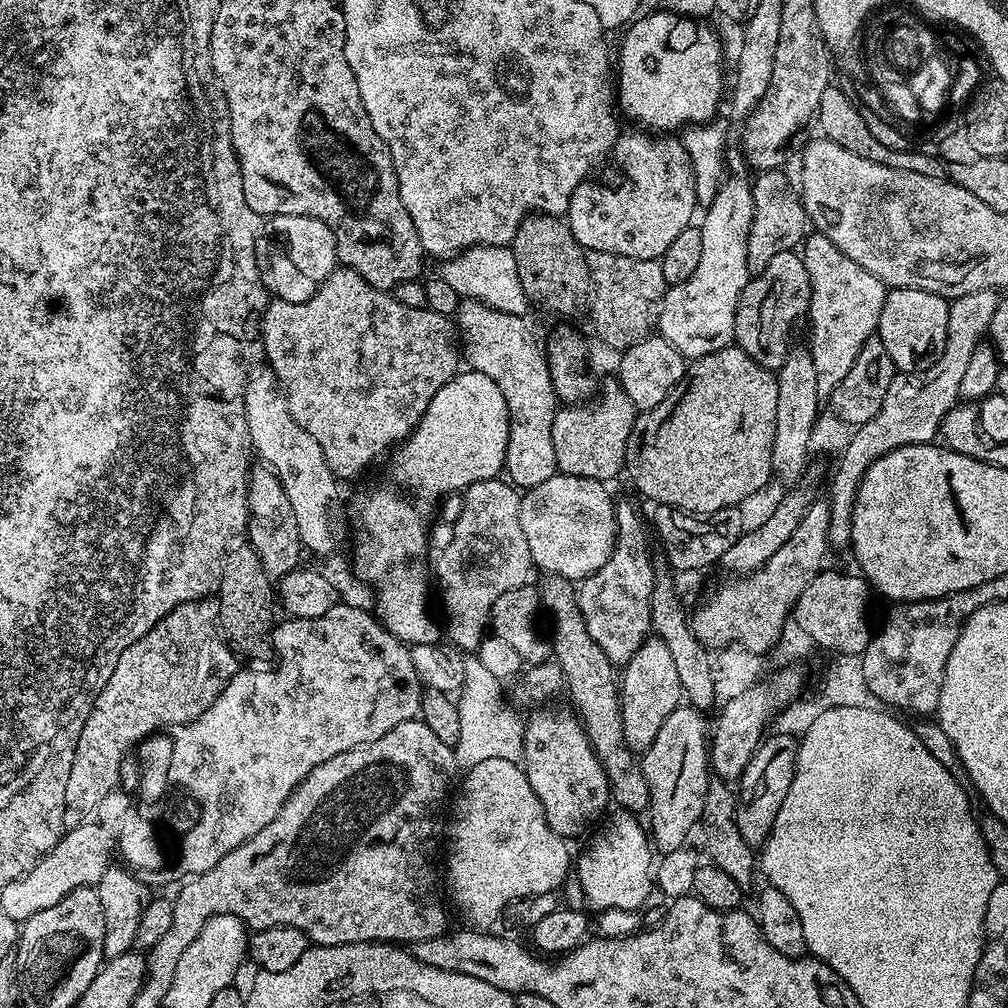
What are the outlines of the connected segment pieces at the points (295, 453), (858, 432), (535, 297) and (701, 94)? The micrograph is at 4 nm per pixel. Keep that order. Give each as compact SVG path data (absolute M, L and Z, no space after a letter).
M264 370L261 376L249 375L244 391L244 409L248 433L257 457L282 482L286 498L290 498L290 507L294 509L294 518L298 518L298 534L305 549L316 556L328 556L336 548L336 524L332 521L332 503L336 500L338 481L333 476L322 446L294 422L294 414L288 409L288 396L280 387L280 380L271 371Z
M991 288L955 297L948 305L948 329L940 357L920 372L896 375L890 386L886 386L882 410L878 410L870 422L859 425L851 433L848 445L835 457L836 473L833 474L832 485L826 493L829 507L828 543L833 549L849 547L852 539L852 507L870 465L882 454L898 450L898 446L930 444L937 439L945 414L956 407L961 399L960 387L962 377L966 374L966 365L970 362L970 354L974 354L984 333L989 331L989 324L999 302L1000 296Z
M533 214L526 217L518 226L518 234L514 234L510 245L514 254L514 262L518 265L518 282L522 282L522 290L528 296L529 305L541 308L552 316L568 316L580 304L580 299L589 295L592 279L586 266L585 249L574 238L567 223L558 216Z
M671 10L643 16L623 29L624 37L620 40L618 108L623 119L633 120L633 125L656 134L672 134L685 126L699 126L713 119L720 104L720 40L715 30L696 18L678 18Z

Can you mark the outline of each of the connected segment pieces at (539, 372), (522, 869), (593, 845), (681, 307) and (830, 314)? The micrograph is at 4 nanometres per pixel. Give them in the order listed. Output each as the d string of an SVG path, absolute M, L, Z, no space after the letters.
M461 299L454 320L467 367L486 374L502 390L502 398L506 398L508 441L504 472L507 479L520 490L542 486L542 482L557 475L552 427L558 401L541 345L539 348L528 337L524 316L502 314L502 310L494 310L477 300Z
M490 758L490 762L478 762L473 768L467 769L464 781L460 784L460 793L456 796L456 805L451 805L449 815L446 820L446 860L448 856L448 884L446 880L446 888L452 891L452 900L456 903L458 911L464 915L463 922L465 925L471 926L477 930L488 930L492 923L503 917L505 909L513 900L520 900L524 897L532 897L542 895L544 892L550 892L559 889L561 885L569 879L568 876L568 848L563 839L555 836L550 829L544 817L544 807L538 798L538 794L534 794L534 786L530 786L530 782L526 778L523 767L514 760L499 760L498 758Z
M618 808L615 809L616 812L611 812L597 825L597 828L591 833L592 838L589 840L586 848L583 850L579 860L578 860L578 878L576 878L581 895L585 896L587 902L594 908L598 910L634 910L640 907L648 898L650 890L653 891L654 888L654 858L652 862L652 856L654 857L654 852L652 849L652 844L645 828L645 825L638 822L639 817L630 811Z
M731 176L721 183L714 202L703 213L704 221L699 221L702 254L698 257L694 274L665 291L660 316L656 319L659 335L689 361L714 354L714 350L722 350L733 343L736 311L740 305L742 290L750 279L746 250L754 206L752 180L744 176Z
M818 231L805 236L802 255L812 291L807 319L816 323L816 348L813 347L811 353L817 370L817 398L820 402L828 402L838 382L850 374L850 366L854 366L854 358L858 358L862 346L871 336L877 335L886 286L870 274L870 270L862 270L858 262L850 262L830 238Z

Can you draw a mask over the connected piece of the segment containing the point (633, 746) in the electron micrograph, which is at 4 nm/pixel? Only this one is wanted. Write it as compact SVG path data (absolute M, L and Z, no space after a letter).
M649 638L645 640L644 645L640 647L636 653L628 659L627 664L623 665L622 672L624 672L624 677L620 676L618 680L618 691L620 694L620 709L622 710L622 734L624 735L624 741L629 750L634 754L643 754L645 750L652 745L654 738L658 738L658 730L662 730L662 722L666 722L666 718L670 718L670 714L675 710L675 708L681 707L682 697L684 691L682 690L682 682L678 682L678 670L674 663L674 658L670 654L669 647L666 646L666 642L657 640L655 638Z

